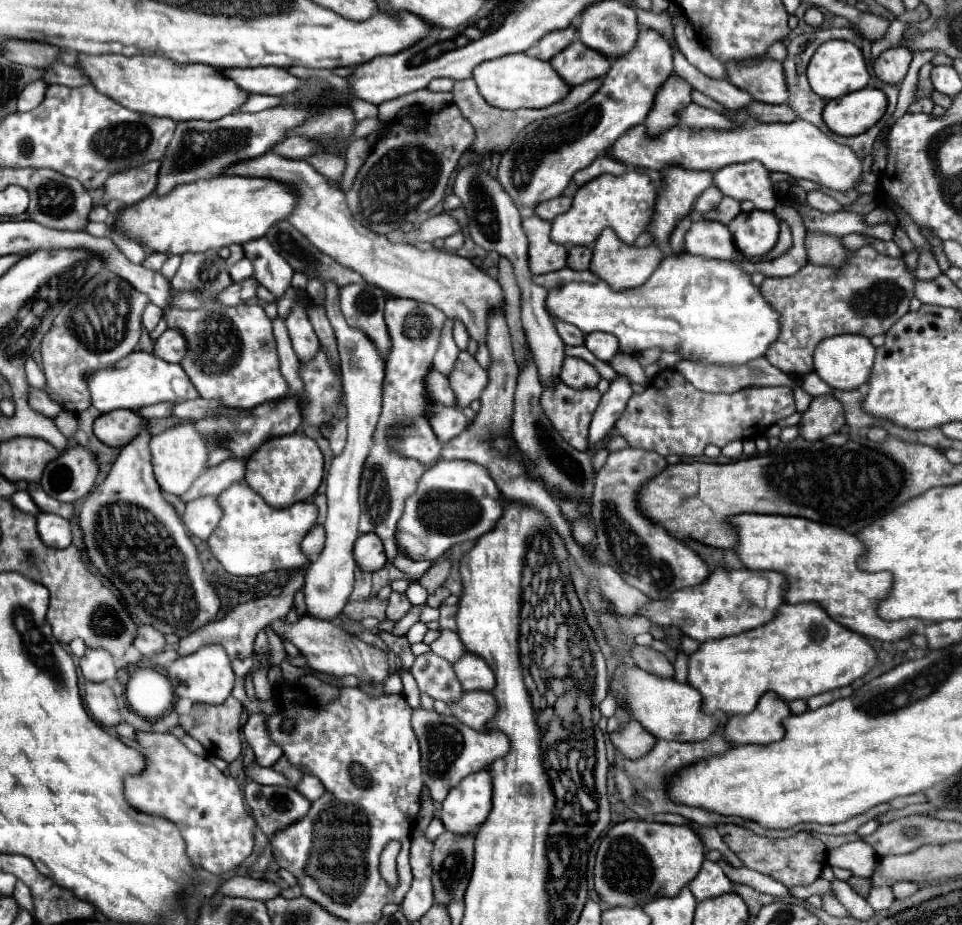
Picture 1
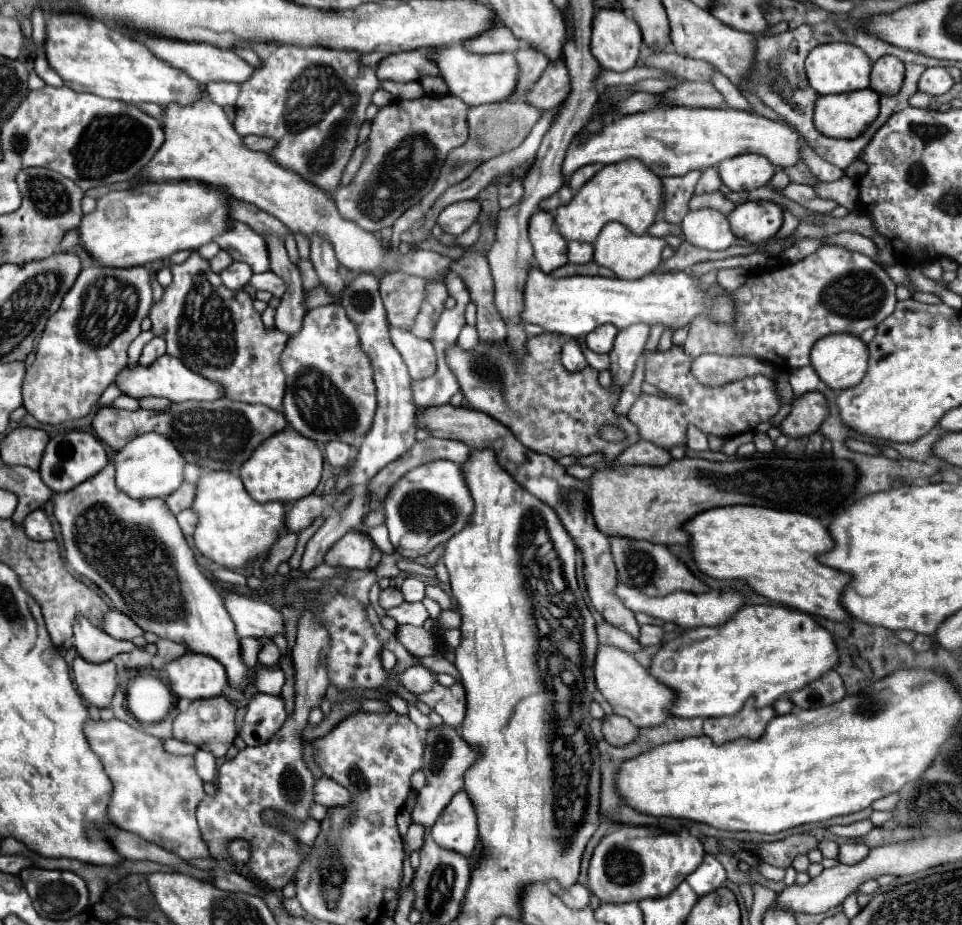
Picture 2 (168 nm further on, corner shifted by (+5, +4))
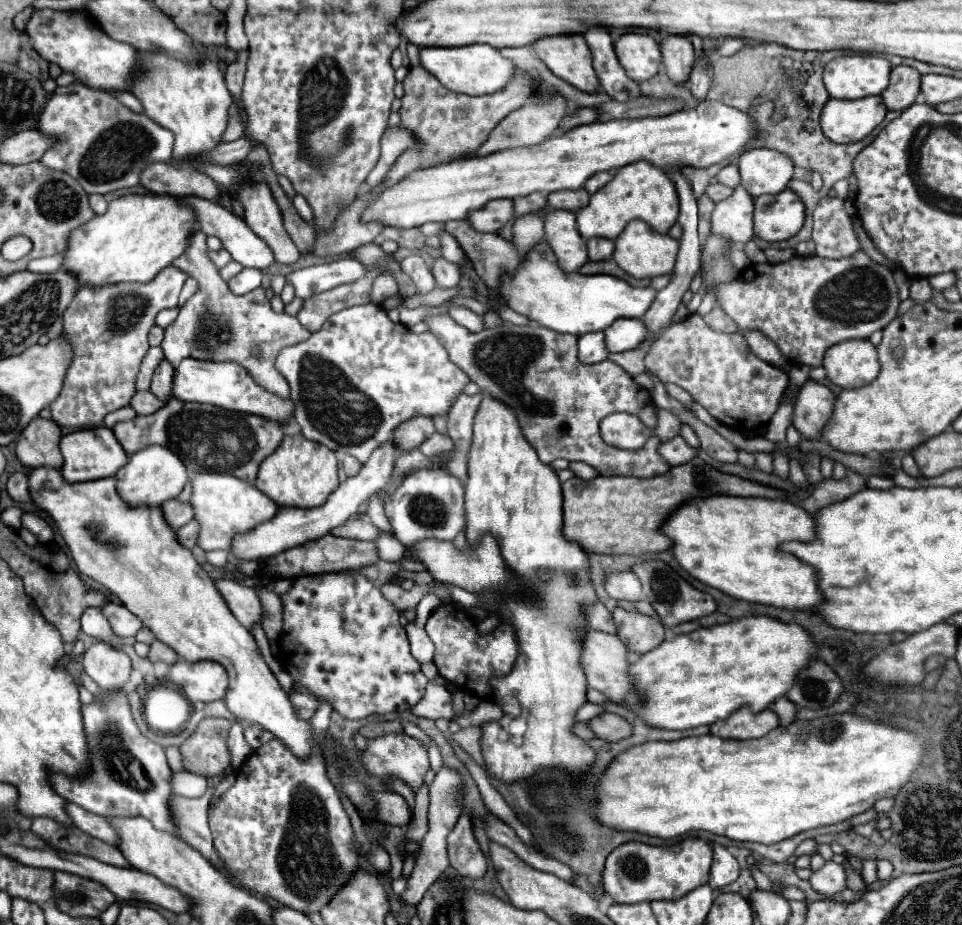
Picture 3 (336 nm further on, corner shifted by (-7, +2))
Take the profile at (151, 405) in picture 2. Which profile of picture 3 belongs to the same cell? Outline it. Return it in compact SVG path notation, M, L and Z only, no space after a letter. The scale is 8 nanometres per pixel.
M136 392L130 400L130 406L136 410L136 414L142 414L142 416L156 412L158 408L162 408L162 404L164 402L158 400L152 392Z

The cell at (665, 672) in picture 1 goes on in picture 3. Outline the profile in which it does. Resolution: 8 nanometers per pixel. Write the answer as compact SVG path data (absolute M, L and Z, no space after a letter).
M596 600L590 606L586 606L584 608L584 616L586 616L586 622L592 628L602 630L602 632L612 632L612 634L616 632L616 624L612 620L612 614L606 610L606 606L600 600Z

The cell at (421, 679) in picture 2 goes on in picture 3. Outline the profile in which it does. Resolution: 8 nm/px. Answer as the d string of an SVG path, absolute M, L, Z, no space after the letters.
M328 572L328 574L316 574L316 576L300 576L294 578L290 590L286 594L280 596L282 600L282 614L284 614L284 626L282 626L282 634L278 638L278 652L276 658L278 662L288 670L288 674L292 676L292 680L308 694L326 700L340 716L348 718L348 720L362 720L368 718L372 714L390 714L390 712L404 712L410 710L422 696L428 684L428 678L418 670L414 672L414 656L410 654L410 642L406 636L404 626L398 620L398 608L384 598L384 594L374 586L374 582L370 578L366 578L360 572Z

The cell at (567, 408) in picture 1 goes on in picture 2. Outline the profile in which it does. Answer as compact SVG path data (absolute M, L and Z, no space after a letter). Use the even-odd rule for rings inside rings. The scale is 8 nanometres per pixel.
M540 334L530 338L526 346L528 356L520 364L510 358L508 344L498 348L480 342L472 352L464 352L460 346L448 350L448 366L454 370L460 390L472 408L490 414L508 426L524 446L530 448L532 444L554 460L562 456L588 456L596 450L604 450L606 460L614 460L616 454L640 440L628 418L614 414L618 392L598 384L598 370L590 366L580 372L564 370L560 362L560 336ZM604 426L622 428L626 438L620 442L600 438Z

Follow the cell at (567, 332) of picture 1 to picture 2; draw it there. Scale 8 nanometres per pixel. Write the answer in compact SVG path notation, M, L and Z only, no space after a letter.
M576 338L576 342L582 346L582 351L589 366L597 369L598 371L608 370L610 366L610 358L608 354L597 354L591 351L586 346L584 338Z

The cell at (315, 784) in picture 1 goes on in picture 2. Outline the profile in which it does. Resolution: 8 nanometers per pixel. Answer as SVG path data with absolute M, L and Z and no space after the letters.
M324 776L324 778L318 778L314 784L314 800L326 808L332 808L336 804L348 804L350 794L344 786Z

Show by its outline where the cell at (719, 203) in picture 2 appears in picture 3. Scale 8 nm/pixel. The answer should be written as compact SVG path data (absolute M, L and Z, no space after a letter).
M702 194L698 198L698 210L700 210L700 228L698 228L698 232L700 232L700 242L704 242L708 238L710 212L712 212L712 208L714 208L714 202L706 194Z

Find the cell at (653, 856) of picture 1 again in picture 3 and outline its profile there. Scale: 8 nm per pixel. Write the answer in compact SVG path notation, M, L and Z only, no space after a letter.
M686 838L684 842L666 848L666 846L648 846L642 842L626 842L610 852L606 858L604 874L602 874L602 886L604 892L612 896L614 902L620 904L634 904L634 902L652 902L652 900L678 900L684 894L688 894L692 888L706 884L710 876L710 864L712 864L712 846L700 838Z

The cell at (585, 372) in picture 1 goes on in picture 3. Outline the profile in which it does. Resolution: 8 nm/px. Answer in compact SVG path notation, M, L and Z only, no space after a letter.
M590 332L578 338L578 356L584 364L604 362L608 358L608 348L604 342L604 332Z

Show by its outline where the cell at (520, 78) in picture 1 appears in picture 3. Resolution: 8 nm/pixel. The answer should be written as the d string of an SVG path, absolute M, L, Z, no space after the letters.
M468 44L456 48L438 48L438 46L420 48L420 64L448 90L470 96L498 92L510 82L514 74L514 64L508 58L500 56L500 52L488 44Z

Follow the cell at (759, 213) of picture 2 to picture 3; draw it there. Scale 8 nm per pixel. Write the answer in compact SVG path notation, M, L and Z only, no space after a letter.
M782 190L772 196L756 198L754 210L754 232L766 242L778 242L776 238L788 240L804 226L806 208L804 202L792 190Z

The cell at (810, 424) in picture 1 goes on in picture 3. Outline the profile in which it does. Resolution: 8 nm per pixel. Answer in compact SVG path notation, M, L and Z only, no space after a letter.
M806 380L794 398L794 428L808 440L818 440L824 424L832 416L834 394L828 386Z

